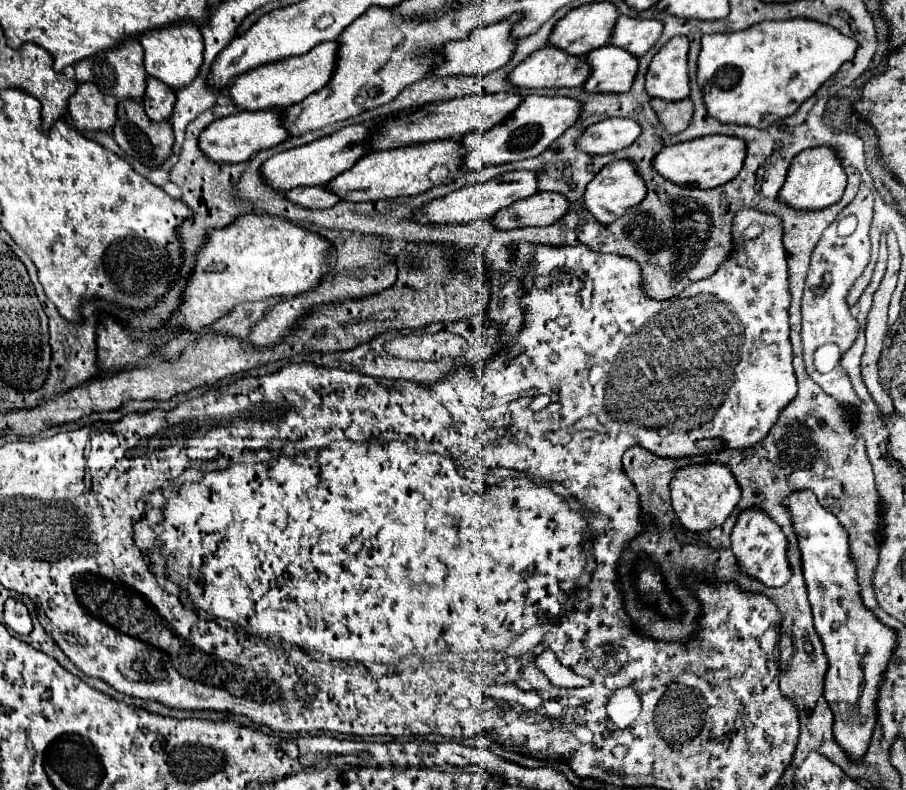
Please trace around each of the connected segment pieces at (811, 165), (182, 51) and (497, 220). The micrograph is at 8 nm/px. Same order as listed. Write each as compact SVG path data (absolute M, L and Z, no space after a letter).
M828 145L810 147L792 159L784 189L780 191L780 201L788 203L794 209L824 209L840 201L844 189L846 189L846 171L836 151Z
M194 23L168 25L168 29L152 29L140 37L140 43L146 51L144 67L150 77L166 83L170 89L178 91L194 81L204 61L204 39L200 29Z
M536 193L524 201L516 201L502 213L492 217L492 223L498 229L516 229L516 227L546 227L560 221L570 209L570 201L560 193Z

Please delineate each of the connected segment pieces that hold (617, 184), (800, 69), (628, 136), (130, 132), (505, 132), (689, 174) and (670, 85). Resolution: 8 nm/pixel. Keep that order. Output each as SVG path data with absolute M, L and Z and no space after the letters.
M616 159L610 165L606 165L586 187L584 193L584 205L586 209L600 221L600 223L612 223L618 217L626 213L626 209L638 205L646 197L646 181L642 179L638 167L628 159Z
M784 19L784 21L762 21L744 31L712 33L702 37L702 51L698 57L698 83L704 91L708 115L720 123L736 123L764 129L778 119L790 117L798 107L810 99L822 83L826 83L842 63L854 59L858 41L842 35L838 29L812 19Z
M618 117L618 119L604 119L584 131L578 139L578 147L592 155L606 155L616 153L636 141L642 133L642 127L636 119Z
M122 99L118 101L118 121L112 129L112 137L120 145L120 149L130 155L132 159L140 161L142 165L156 169L160 167L170 155L172 155L172 145L174 145L174 133L170 127L170 121L160 121L152 123L148 115L144 113L144 107L140 101L134 99Z
M530 95L522 101L522 105L508 119L498 123L486 133L468 133L462 137L462 143L468 147L468 155L464 157L462 171L474 171L484 165L502 165L528 157L540 155L556 137L560 137L568 127L572 127L582 113L582 103L570 97L542 97Z
M706 135L686 143L664 147L654 159L654 169L672 183L710 189L732 181L740 173L744 157L746 157L746 143L742 139L728 137L728 135Z
M684 35L670 39L654 55L646 75L646 91L666 101L678 101L690 95L688 39Z

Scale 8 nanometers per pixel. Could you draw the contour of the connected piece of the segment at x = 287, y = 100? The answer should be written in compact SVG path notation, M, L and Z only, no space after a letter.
M324 41L324 45L316 45L316 49L310 49L300 57L288 57L288 61L276 61L276 65L260 65L244 75L238 75L230 85L230 95L238 107L248 111L260 111L268 107L290 107L294 103L300 103L330 81L336 69L338 47L338 41Z

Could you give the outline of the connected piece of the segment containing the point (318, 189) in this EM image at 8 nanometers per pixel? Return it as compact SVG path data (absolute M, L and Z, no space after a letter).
M328 185L296 187L296 189L288 191L286 197L292 199L294 203L310 207L310 209L328 209L328 207L340 203L340 197L332 197L332 193L328 193Z

